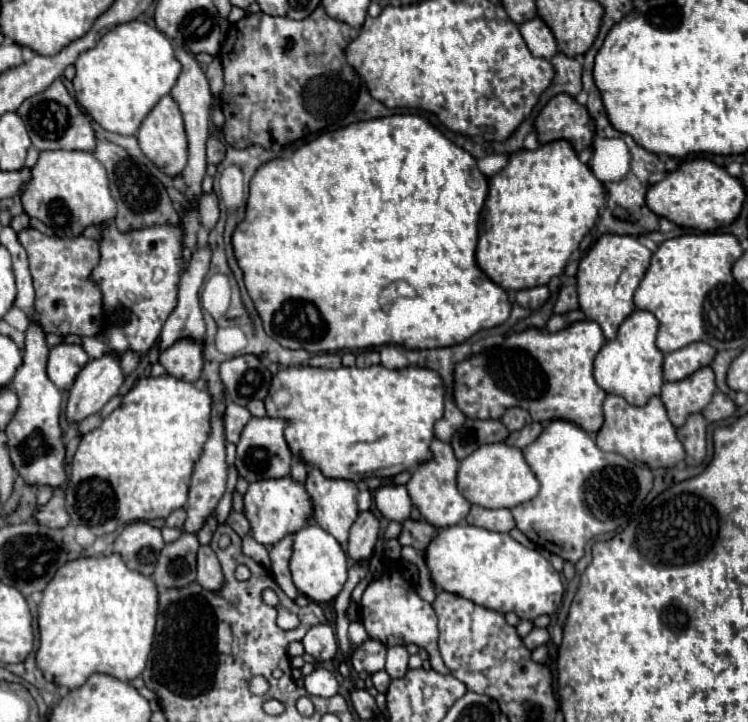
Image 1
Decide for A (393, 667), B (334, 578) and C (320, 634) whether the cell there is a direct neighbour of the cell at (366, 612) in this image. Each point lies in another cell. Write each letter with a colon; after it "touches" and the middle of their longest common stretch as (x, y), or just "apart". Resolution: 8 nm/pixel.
A: touches (396, 645)
B: apart
C: apart

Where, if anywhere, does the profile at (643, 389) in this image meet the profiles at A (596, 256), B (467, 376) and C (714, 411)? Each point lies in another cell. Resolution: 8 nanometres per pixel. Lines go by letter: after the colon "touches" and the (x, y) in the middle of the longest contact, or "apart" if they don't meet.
A: touches (620, 325)
B: touches (593, 370)
C: apart

